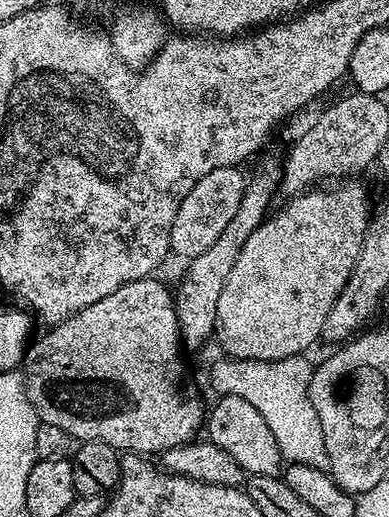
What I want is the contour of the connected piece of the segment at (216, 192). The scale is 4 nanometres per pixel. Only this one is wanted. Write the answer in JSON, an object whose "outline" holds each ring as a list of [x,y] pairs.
{"outline":[[[239,167],[210,170],[210,174],[206,174],[206,178],[198,181],[194,190],[182,198],[178,214],[174,214],[174,226],[170,226],[171,251],[175,255],[177,252],[183,258],[191,258],[214,246],[215,240],[230,223],[230,218],[234,218],[238,202],[242,202],[246,177],[240,171]]]}

